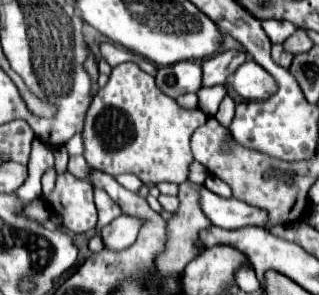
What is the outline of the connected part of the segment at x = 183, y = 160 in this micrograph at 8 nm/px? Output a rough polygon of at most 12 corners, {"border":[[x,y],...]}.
{"border":[[122,63],[90,103],[84,159],[144,185],[188,181],[206,123]]}

